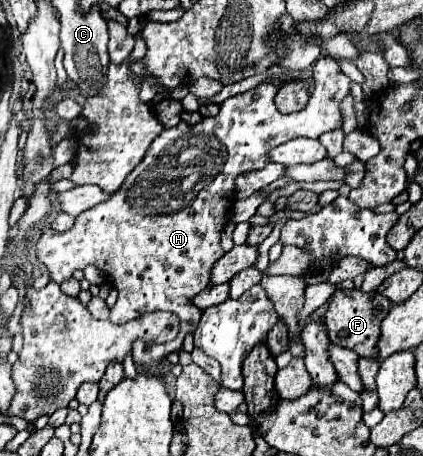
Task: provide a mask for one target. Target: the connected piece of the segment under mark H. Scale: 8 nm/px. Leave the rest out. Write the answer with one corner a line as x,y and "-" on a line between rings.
322,56
314,64
314,92
304,110
300,110
298,114
280,114
274,104
277,91
278,87
272,82
262,82
260,86
244,94
228,98
220,106
218,116
204,118
196,126
180,122
174,128
162,130
160,136
156,136
150,148
146,150
144,160
138,164
136,170
132,170
132,174
128,174
128,178
116,194
112,194
106,202
100,202
94,208
82,212
68,232
46,230
36,244
36,258
48,268
50,278
56,280
56,284
72,278
74,270
84,270
88,264
94,264
100,270
100,274
120,294
118,302
110,308
112,324
126,324
156,310
172,312
180,318
180,332
176,340
166,344
154,344
144,340
134,342
132,354
136,370
140,372
156,366
170,352
178,352
182,348
184,336
196,330
200,310
192,306
190,298
208,286
210,270
216,264
216,260
224,254
220,246
220,232
230,220
230,208
234,202
234,178
238,174
246,174
266,166
268,150
276,148
278,144
284,144
292,138
318,138
320,134
338,128
342,124
340,100
344,100
344,96
350,94
350,78
340,72
340,66
334,58

